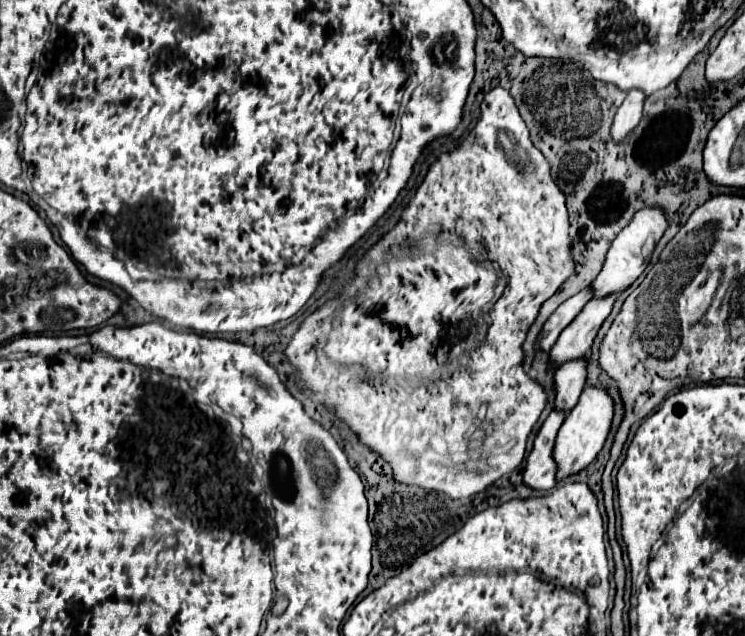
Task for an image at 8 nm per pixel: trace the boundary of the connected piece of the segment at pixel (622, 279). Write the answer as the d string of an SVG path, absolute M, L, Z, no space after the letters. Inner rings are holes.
M645 206L641 208L633 220L617 234L617 238L613 240L609 252L607 252L607 260L603 264L603 270L599 272L599 276L593 280L593 290L595 296L605 296L605 294L613 294L613 292L623 292L625 288L629 288L647 268L651 254L657 246L657 242L661 240L661 236L665 234L665 230L669 228L669 220L667 214L661 206Z

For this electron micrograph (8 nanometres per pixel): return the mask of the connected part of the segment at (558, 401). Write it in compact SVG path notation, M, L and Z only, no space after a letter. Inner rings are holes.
M585 356L575 358L573 362L565 362L557 372L555 372L555 386L557 386L557 396L555 396L555 410L565 410L569 412L587 382L587 366L589 360Z

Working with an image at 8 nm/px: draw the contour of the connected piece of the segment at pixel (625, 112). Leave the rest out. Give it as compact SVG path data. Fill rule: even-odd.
M637 88L627 92L625 102L619 106L617 114L615 114L615 122L611 126L611 136L613 140L623 140L641 120L641 110L643 110L643 102L645 102L645 94Z

